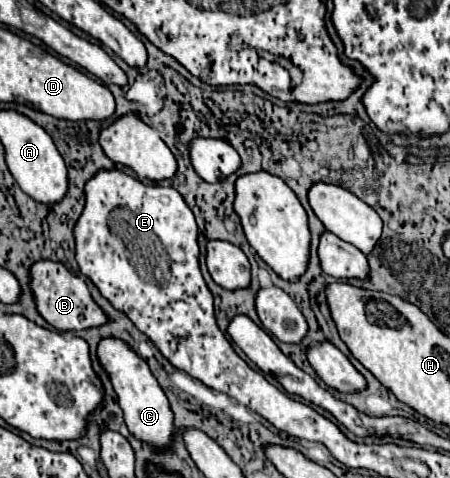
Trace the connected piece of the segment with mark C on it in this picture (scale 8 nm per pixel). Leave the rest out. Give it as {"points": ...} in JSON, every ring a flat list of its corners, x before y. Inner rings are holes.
{"points":[[118,337,100,339,96,353,98,353,100,365,108,373,112,387,118,395,118,403,124,411,124,419,126,419,130,433,142,441,148,441,154,447,154,451,162,453,170,445,170,439,174,433,172,413,170,413,168,399,166,399,162,387,158,385,156,377,152,375,148,363,126,341,122,341]]}

